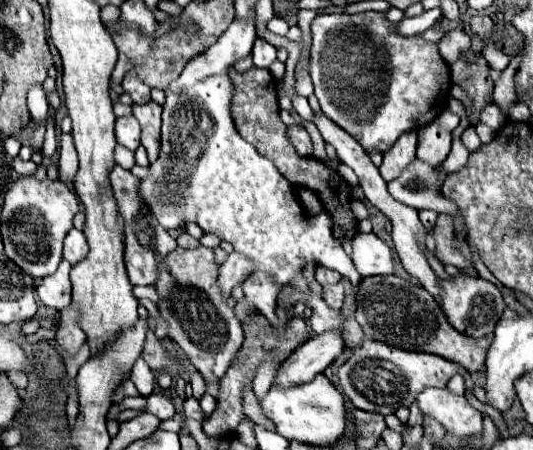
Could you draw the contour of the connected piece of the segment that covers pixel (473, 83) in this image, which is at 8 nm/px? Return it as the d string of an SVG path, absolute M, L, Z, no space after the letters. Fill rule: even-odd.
M468 49L456 63L450 65L452 81L458 83L470 97L472 97L472 117L470 123L478 123L478 113L484 109L492 95L492 79L490 79L490 67L482 53L474 53Z

